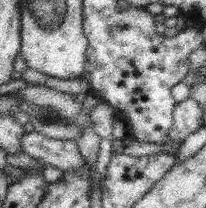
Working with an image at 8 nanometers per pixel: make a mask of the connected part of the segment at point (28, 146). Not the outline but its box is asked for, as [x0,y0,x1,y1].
[21,130,86,173]

